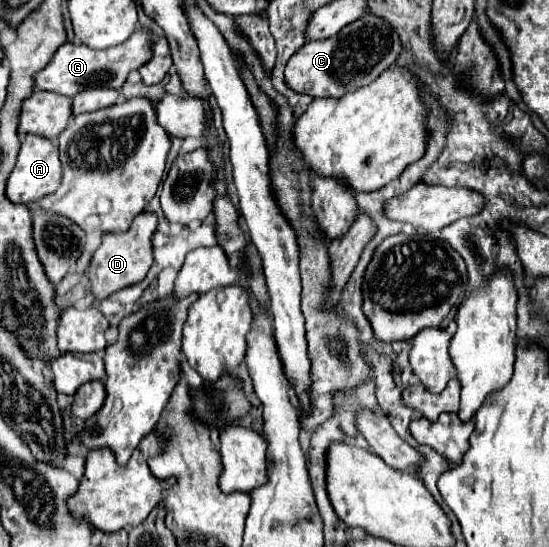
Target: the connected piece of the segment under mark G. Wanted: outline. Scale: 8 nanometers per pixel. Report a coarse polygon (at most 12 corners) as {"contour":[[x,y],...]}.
{"contour":[[150,30],[92,50],[66,42],[36,88],[70,98],[118,90],[152,56]]}

